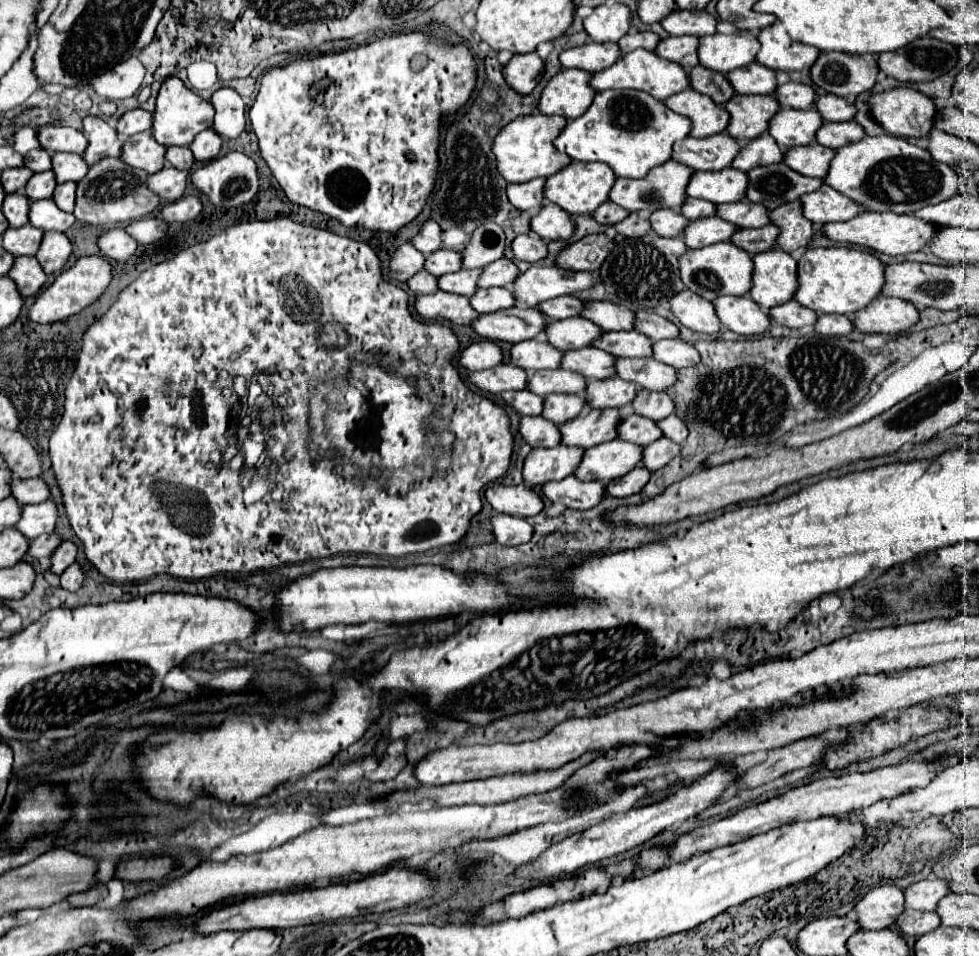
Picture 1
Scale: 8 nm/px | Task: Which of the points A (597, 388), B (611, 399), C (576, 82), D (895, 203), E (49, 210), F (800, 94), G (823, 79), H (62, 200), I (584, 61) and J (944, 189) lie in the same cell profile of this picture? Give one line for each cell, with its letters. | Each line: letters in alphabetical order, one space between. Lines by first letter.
A B
C
D J
E
F
G
H
I

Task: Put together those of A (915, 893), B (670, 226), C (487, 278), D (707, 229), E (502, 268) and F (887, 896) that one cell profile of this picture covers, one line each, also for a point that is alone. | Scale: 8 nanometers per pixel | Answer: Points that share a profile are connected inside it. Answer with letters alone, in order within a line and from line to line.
A
B
C E
D
F

